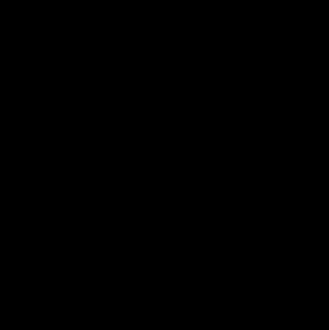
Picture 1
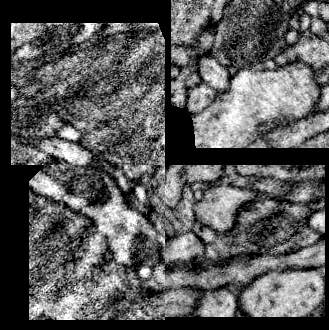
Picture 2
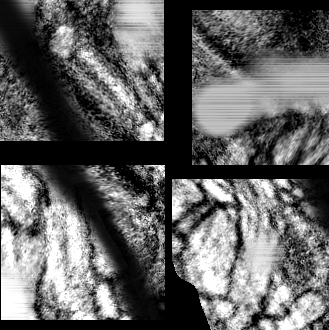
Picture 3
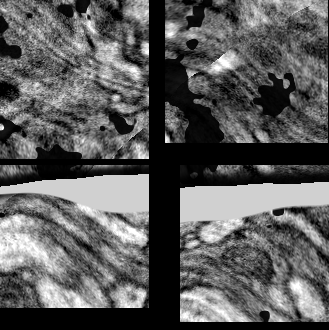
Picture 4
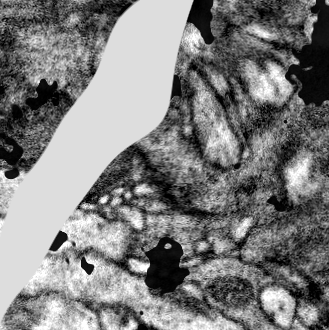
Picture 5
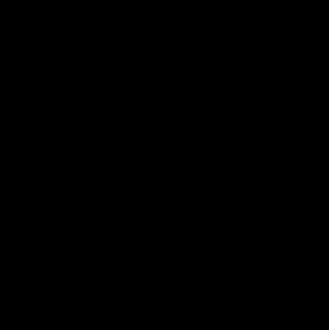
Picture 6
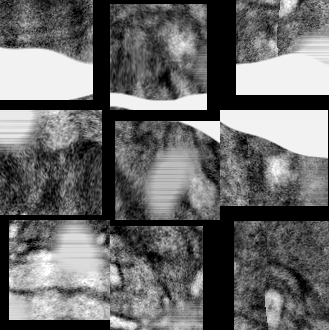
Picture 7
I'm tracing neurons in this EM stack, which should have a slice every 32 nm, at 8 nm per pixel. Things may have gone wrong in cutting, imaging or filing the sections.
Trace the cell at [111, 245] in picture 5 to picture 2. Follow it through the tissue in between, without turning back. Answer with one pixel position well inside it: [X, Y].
[263, 96]

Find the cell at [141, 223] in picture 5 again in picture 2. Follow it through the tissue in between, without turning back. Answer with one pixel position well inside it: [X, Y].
[313, 51]

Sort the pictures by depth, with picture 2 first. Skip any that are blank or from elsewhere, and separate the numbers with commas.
2, 4, 3, 7, 5

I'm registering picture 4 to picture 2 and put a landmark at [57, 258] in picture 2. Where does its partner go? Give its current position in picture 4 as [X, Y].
[59, 56]

